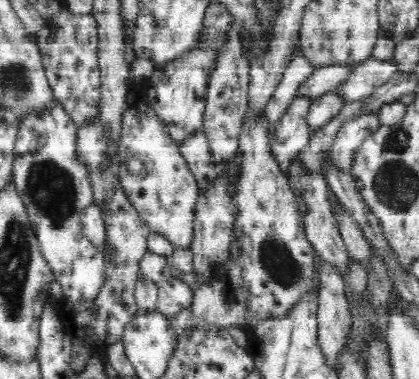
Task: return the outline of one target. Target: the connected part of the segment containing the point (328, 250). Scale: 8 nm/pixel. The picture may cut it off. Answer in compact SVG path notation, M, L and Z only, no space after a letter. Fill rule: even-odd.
M299 155L293 160L291 174L288 177L293 189L298 190L304 196L305 207L308 213L304 218L305 231L308 241L315 250L315 254L320 255L324 262L328 262L330 266L334 266L341 277L345 278L347 268L349 268L349 253L347 252L344 240L338 232L338 222L331 216L331 191L326 176L321 173L303 173L299 166Z

